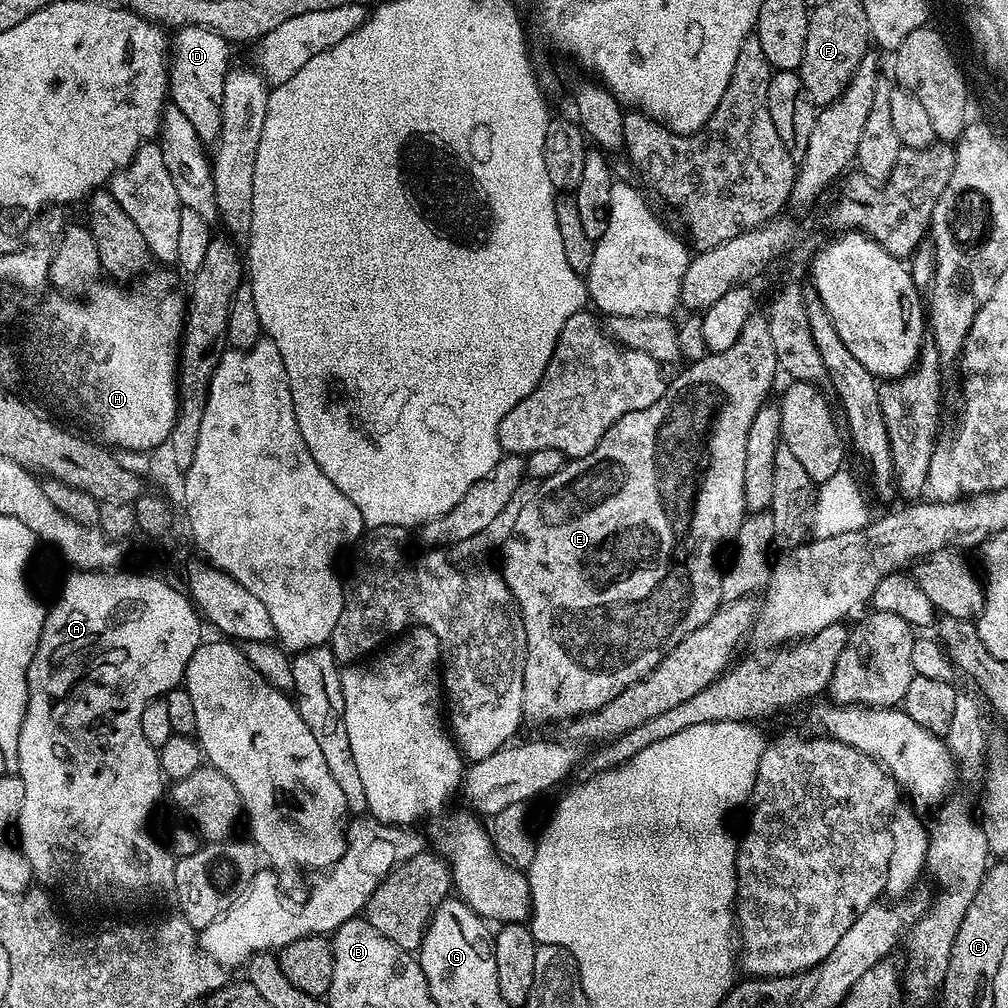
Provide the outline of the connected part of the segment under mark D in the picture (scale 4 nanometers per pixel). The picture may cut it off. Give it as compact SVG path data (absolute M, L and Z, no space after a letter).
M197 24L184 25L170 40L168 91L171 103L186 114L198 138L205 142L215 142L222 126L222 86L226 86L230 67L228 49L228 41Z

